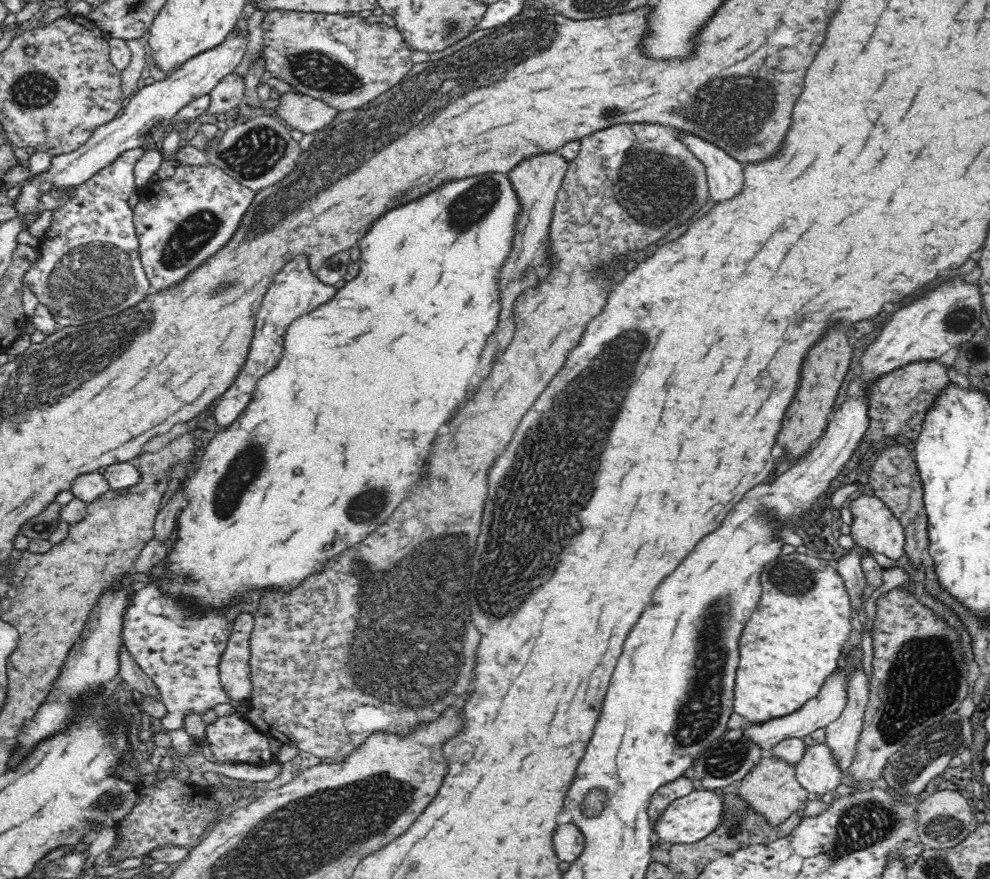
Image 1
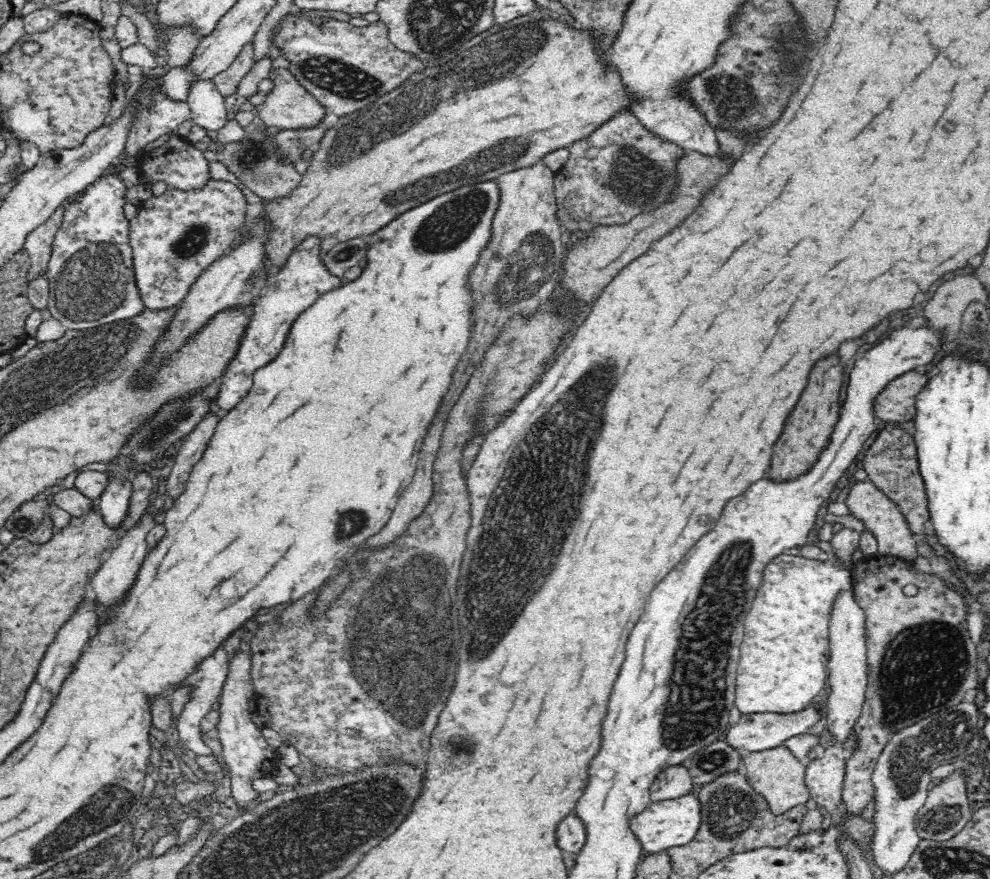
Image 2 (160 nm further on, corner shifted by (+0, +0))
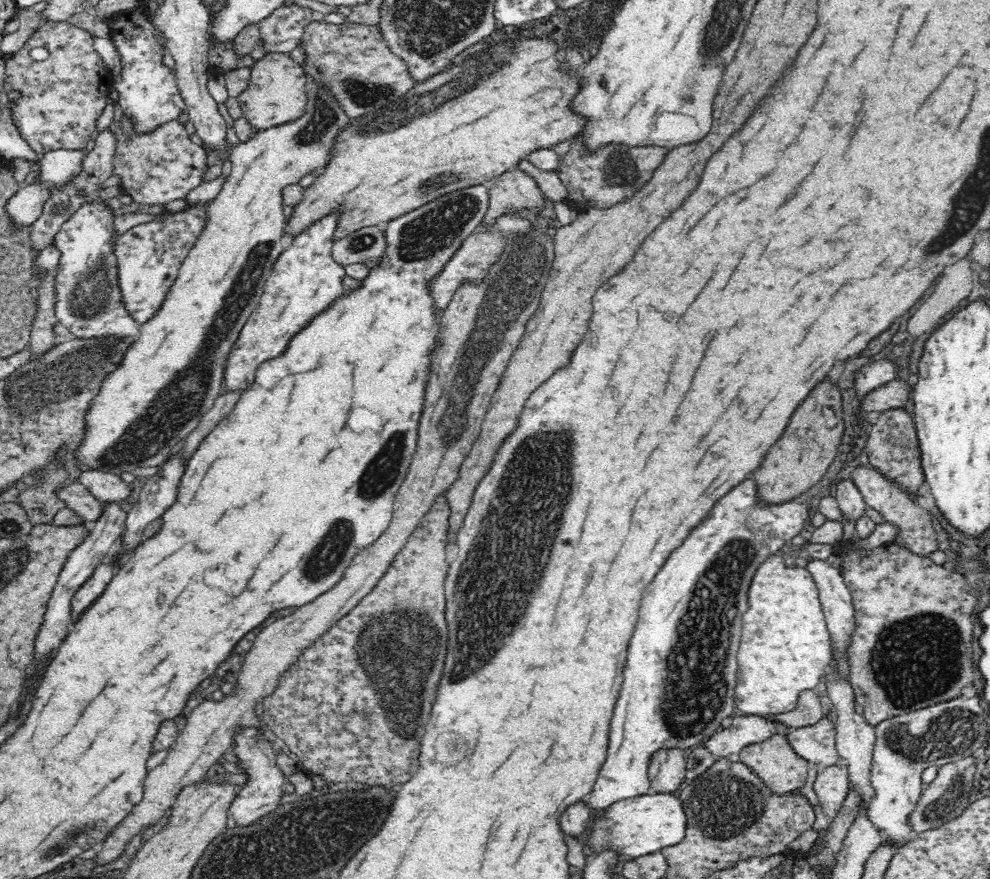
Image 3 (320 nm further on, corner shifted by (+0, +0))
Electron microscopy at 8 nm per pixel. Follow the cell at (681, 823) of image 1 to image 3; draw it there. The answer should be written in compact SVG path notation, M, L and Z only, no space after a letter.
M650 792L614 803L602 813L594 814L589 826L580 836L576 836L575 839L581 844L584 852L614 851L618 856L622 854L635 859L682 842L687 819L678 797Z

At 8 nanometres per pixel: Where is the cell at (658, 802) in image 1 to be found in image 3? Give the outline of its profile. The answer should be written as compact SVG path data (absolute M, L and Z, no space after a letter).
M659 749L650 758L648 777L652 792L668 793L679 790L688 780L686 773L686 749Z

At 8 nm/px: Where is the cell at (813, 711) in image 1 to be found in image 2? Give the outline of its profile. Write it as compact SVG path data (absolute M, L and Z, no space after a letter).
M810 706L792 714L778 714L774 712L741 714L740 720L736 724L731 724L725 732L724 740L727 746L736 749L741 754L744 752L765 751L770 748L777 748L785 740L807 732L808 728L814 726L814 722L818 722L818 720L820 720L820 715L816 713L814 707Z

